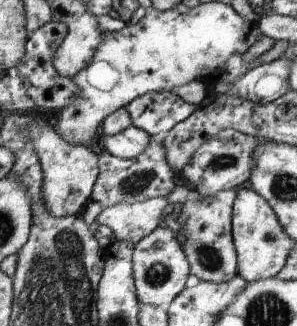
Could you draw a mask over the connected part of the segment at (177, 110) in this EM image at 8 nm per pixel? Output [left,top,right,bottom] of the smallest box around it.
[129,91,201,134]

